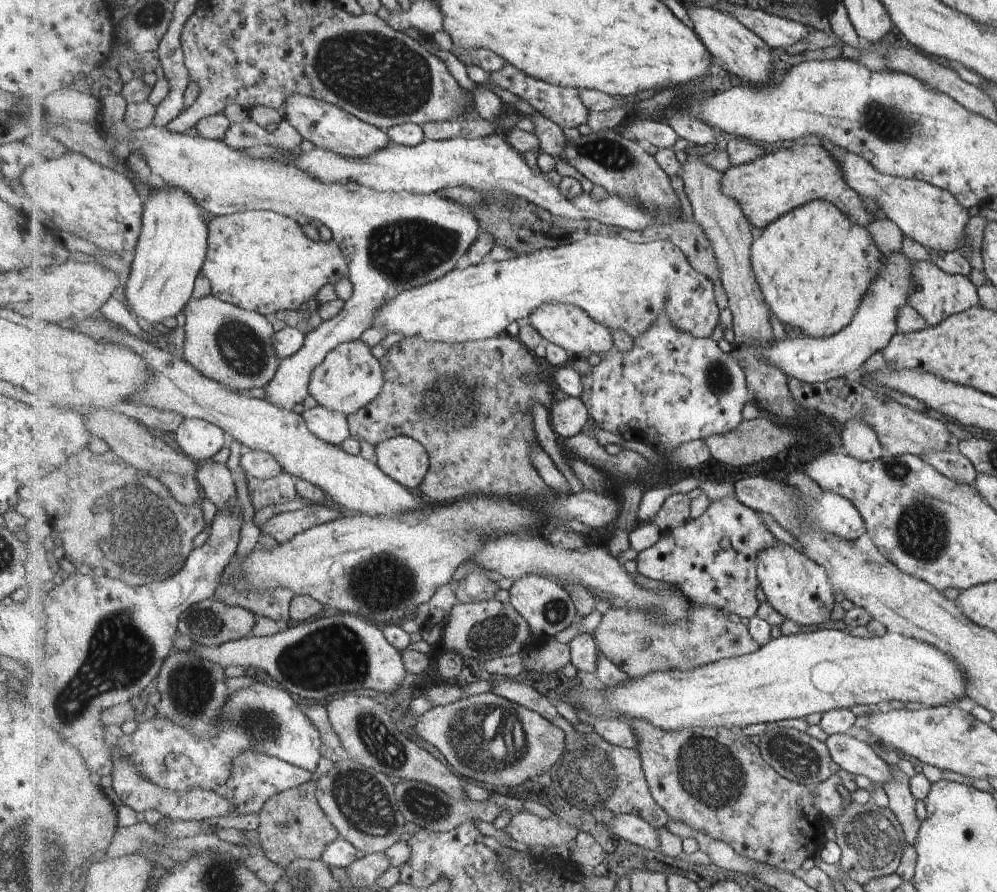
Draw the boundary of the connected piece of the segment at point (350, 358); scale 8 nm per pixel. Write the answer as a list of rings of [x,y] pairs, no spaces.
[[[359,339],[334,348],[315,368],[310,378],[310,396],[329,410],[353,415],[373,402],[384,389],[385,383],[381,360],[373,356],[371,347],[363,339]]]

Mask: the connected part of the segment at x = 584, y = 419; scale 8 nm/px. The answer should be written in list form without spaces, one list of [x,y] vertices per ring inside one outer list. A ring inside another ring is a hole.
[[[572,396],[555,400],[548,413],[553,432],[561,440],[581,433],[591,417],[587,405],[579,397]]]

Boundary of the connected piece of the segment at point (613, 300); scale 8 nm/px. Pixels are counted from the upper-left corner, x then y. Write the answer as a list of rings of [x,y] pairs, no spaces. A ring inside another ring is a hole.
[[[624,233],[616,235],[589,235],[580,241],[561,245],[556,248],[542,248],[534,253],[527,253],[524,255],[517,254],[515,257],[507,259],[506,261],[491,261],[485,260],[478,265],[463,264],[463,266],[451,271],[439,280],[430,282],[429,284],[420,286],[416,289],[411,289],[402,292],[397,298],[393,299],[389,304],[386,304],[375,317],[374,325],[388,330],[388,333],[401,333],[405,337],[421,337],[426,341],[439,341],[444,343],[464,343],[467,341],[483,341],[485,339],[492,339],[493,337],[502,335],[507,330],[509,324],[513,322],[522,323],[529,320],[530,316],[536,308],[542,304],[547,303],[565,303],[568,305],[575,305],[586,310],[595,320],[601,324],[607,325],[612,332],[616,330],[624,330],[633,338],[639,338],[645,335],[650,330],[651,326],[657,324],[659,318],[663,313],[667,313],[673,321],[673,324],[683,332],[691,333],[695,337],[708,337],[713,334],[715,326],[719,324],[719,306],[717,306],[717,298],[715,298],[715,284],[708,276],[701,274],[691,264],[687,255],[675,246],[671,241],[652,241],[643,240],[636,236],[631,236]]]

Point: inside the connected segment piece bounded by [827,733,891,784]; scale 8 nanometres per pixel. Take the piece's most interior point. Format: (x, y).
(855, 756)

